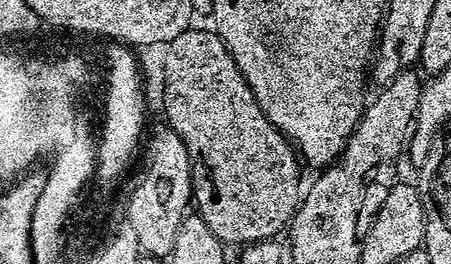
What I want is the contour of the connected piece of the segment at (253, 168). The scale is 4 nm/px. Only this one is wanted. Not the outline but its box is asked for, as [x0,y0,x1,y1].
[162,28,302,247]

